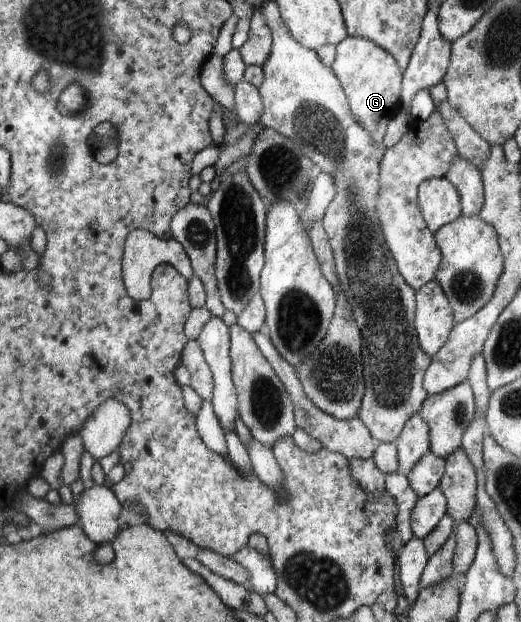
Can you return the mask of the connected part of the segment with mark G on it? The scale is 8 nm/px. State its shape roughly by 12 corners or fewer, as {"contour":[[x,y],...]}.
{"contour":[[347,36],[332,72],[352,114],[382,143],[403,72],[371,40]]}

